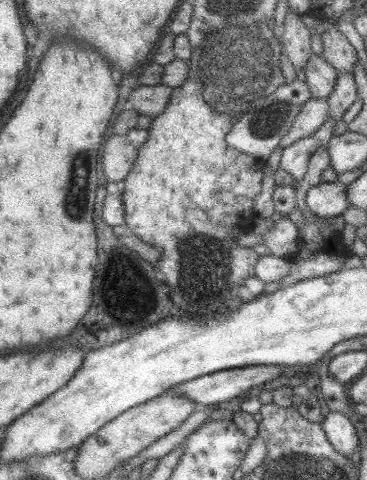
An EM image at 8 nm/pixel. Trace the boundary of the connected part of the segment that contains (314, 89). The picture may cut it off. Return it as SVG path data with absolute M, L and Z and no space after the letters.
M312 54L304 65L305 82L313 99L325 99L333 91L337 71L321 55Z

